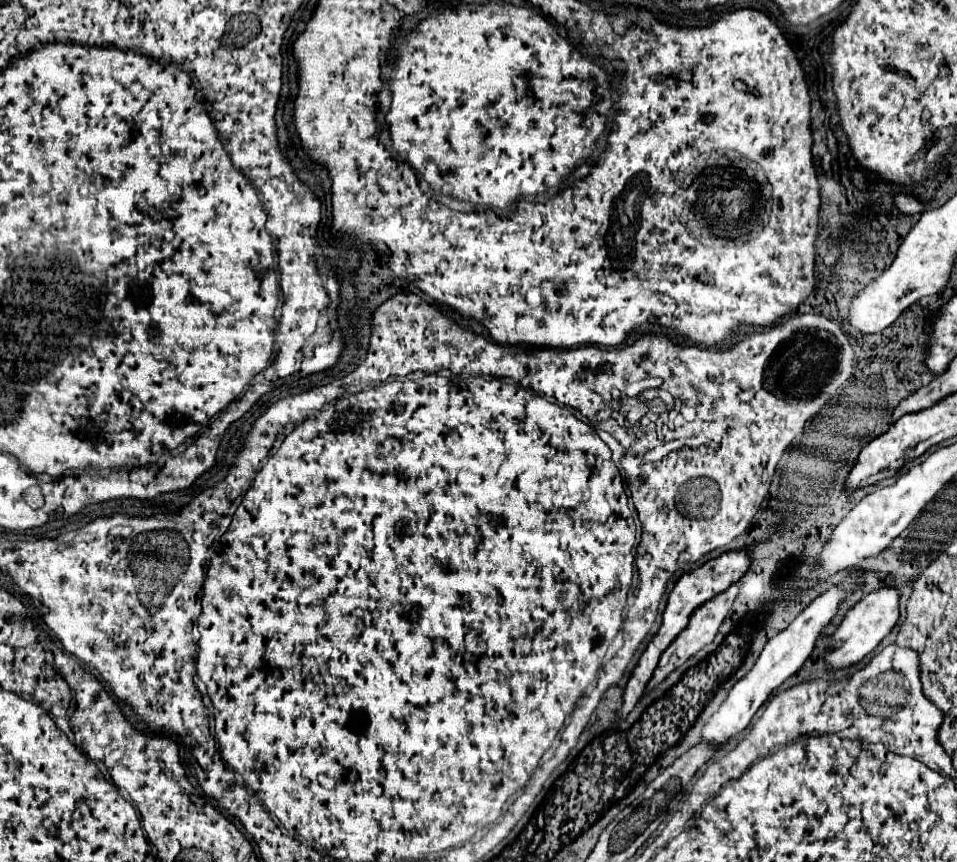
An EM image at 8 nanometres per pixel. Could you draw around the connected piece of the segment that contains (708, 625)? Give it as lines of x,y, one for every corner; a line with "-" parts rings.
734,583
730,589
726,589
724,593
716,595
714,599
706,601
704,605
700,605
700,607
692,613
688,627
668,645
666,653
662,653
660,663
658,663
658,667
656,667
656,671
654,671
654,677
652,677
652,679
648,681
648,685
646,685
646,693
650,693
656,685
660,685
674,669
678,669
680,665
684,665
684,663
686,663
692,655
696,655
704,645
708,645
708,643
714,641
714,637
716,637
716,633
718,633
718,629
720,629
724,617
726,617
726,615
730,613
730,609
732,609
732,603
734,603
736,595
738,595
738,583

